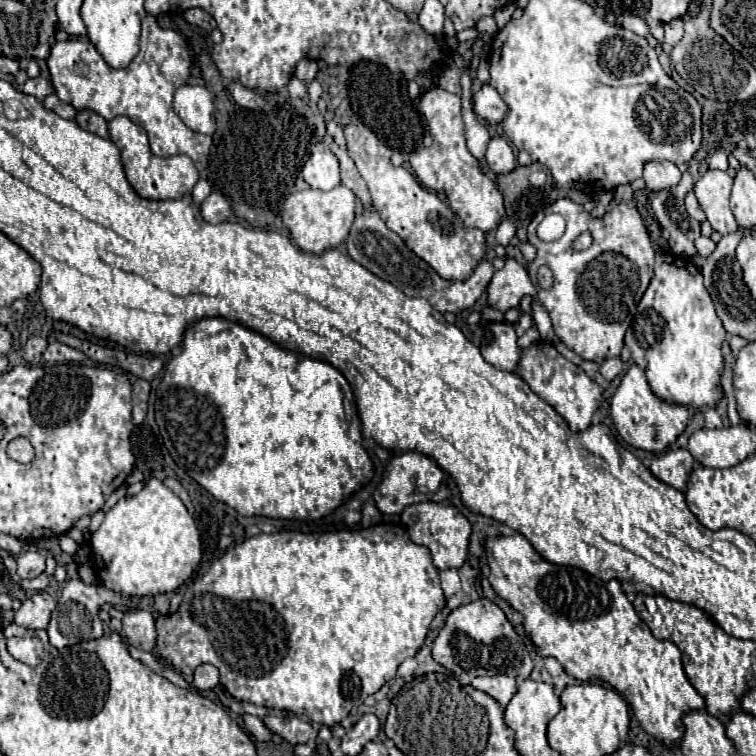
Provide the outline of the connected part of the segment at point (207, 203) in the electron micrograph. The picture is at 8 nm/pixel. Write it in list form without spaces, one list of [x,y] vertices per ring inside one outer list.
[[[212,191],[200,205],[200,213],[208,223],[222,223],[230,215],[230,203],[224,195]]]

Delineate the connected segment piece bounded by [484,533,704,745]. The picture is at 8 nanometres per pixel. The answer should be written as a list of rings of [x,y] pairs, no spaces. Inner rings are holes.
[[[520,533],[488,539],[488,543],[484,543],[484,549],[490,567],[488,581],[492,583],[492,589],[516,611],[522,613],[524,631],[526,635],[530,635],[532,643],[542,649],[538,651],[540,657],[558,659],[564,671],[578,681],[600,679],[604,683],[610,683],[618,693],[626,691],[626,703],[632,707],[634,717],[640,721],[646,733],[654,735],[666,745],[680,741],[684,733],[682,715],[690,709],[704,709],[704,699],[686,679],[678,647],[672,641],[656,641],[652,637],[648,625],[638,617],[632,603],[626,599],[620,581],[612,579],[604,583],[582,569],[578,571],[576,567],[548,563],[532,549],[528,539]]]

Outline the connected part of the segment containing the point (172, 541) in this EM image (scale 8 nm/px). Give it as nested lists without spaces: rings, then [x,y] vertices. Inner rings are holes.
[[[150,479],[138,495],[124,497],[108,509],[90,543],[100,583],[126,597],[176,591],[202,559],[202,541],[192,515],[158,479]]]

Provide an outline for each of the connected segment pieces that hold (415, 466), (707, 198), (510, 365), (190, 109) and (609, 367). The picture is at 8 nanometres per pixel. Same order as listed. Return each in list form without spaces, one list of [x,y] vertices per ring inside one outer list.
[[[402,453],[402,455],[392,455],[390,461],[384,467],[382,481],[374,489],[374,501],[376,507],[382,513],[402,513],[404,507],[412,503],[422,503],[422,501],[440,501],[438,493],[444,487],[444,471],[426,455],[422,453]]]
[[[708,169],[694,185],[694,195],[704,209],[706,219],[710,221],[712,229],[722,235],[738,229],[738,223],[728,205],[732,181],[734,179],[726,171]]]
[[[494,323],[490,327],[478,327],[472,333],[472,343],[480,347],[484,359],[488,359],[488,363],[504,371],[514,371],[520,359],[520,349],[516,345],[516,339],[518,337],[514,325],[510,323]]]
[[[182,85],[174,95],[174,111],[192,131],[210,136],[215,132],[215,108],[206,87]]]
[[[612,357],[612,359],[606,359],[606,361],[600,365],[600,371],[602,371],[602,375],[604,375],[608,381],[612,381],[612,379],[622,371],[622,367],[624,367],[622,359],[620,359],[620,357]]]

